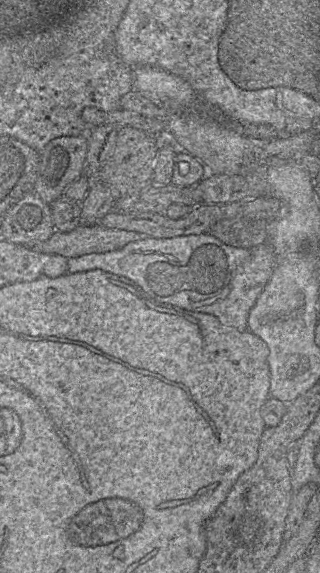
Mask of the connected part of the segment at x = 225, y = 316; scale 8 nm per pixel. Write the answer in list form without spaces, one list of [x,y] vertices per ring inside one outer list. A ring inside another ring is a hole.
[[[198,234],[173,238],[147,237],[130,242],[118,250],[69,258],[66,273],[101,269],[123,276],[139,286],[156,303],[177,306],[193,312],[211,314],[223,325],[244,332],[247,331],[249,312],[270,280],[274,264],[274,250],[267,242],[254,248],[244,249],[227,245],[210,234]]]

